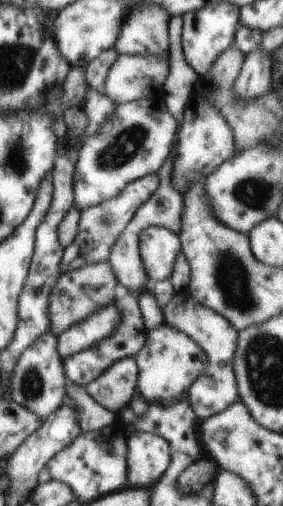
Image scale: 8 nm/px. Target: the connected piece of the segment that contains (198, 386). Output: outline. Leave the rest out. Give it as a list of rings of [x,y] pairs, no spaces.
[[[175,292],[163,309],[163,316],[164,323],[188,335],[207,355],[207,367],[194,380],[186,395],[192,411],[200,421],[236,403],[239,391],[233,363],[239,331],[225,317],[198,303],[189,292]]]

